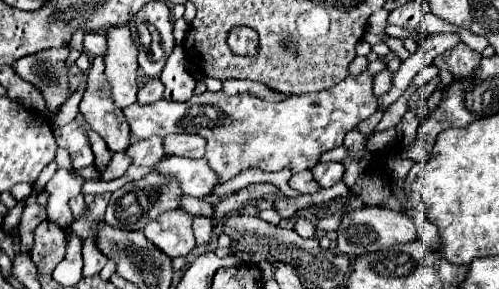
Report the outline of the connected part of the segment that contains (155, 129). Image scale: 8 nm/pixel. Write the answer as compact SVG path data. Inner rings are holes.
M364 71L360 75L348 75L326 91L288 97L278 103L270 103L254 95L230 97L224 91L206 91L182 103L160 99L150 105L132 103L122 111L130 131L138 139L148 139L152 135L166 137L170 133L178 133L178 129L206 137L206 159L218 177L228 181L248 167L260 167L264 171L292 167L294 173L312 169L322 153L342 145L348 131L376 113L378 103L372 85L374 77Z

